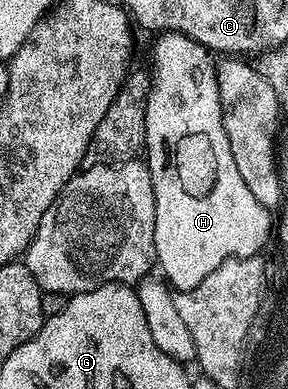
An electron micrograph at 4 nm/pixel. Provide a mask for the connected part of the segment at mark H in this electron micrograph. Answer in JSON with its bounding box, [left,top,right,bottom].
[144,31,272,292]

